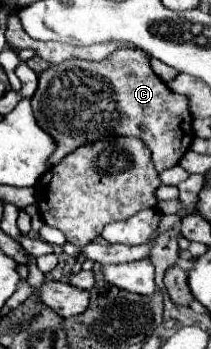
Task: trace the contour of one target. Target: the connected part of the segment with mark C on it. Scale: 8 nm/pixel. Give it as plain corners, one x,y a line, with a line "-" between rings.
117,49
103,61
67,59
59,65
51,65
39,75
39,87
31,101
39,127
55,141
55,151
47,161
49,167
87,143
123,135
141,139
151,151
155,169
163,173
179,163
195,137
189,99
169,91
151,71
149,57
139,49

